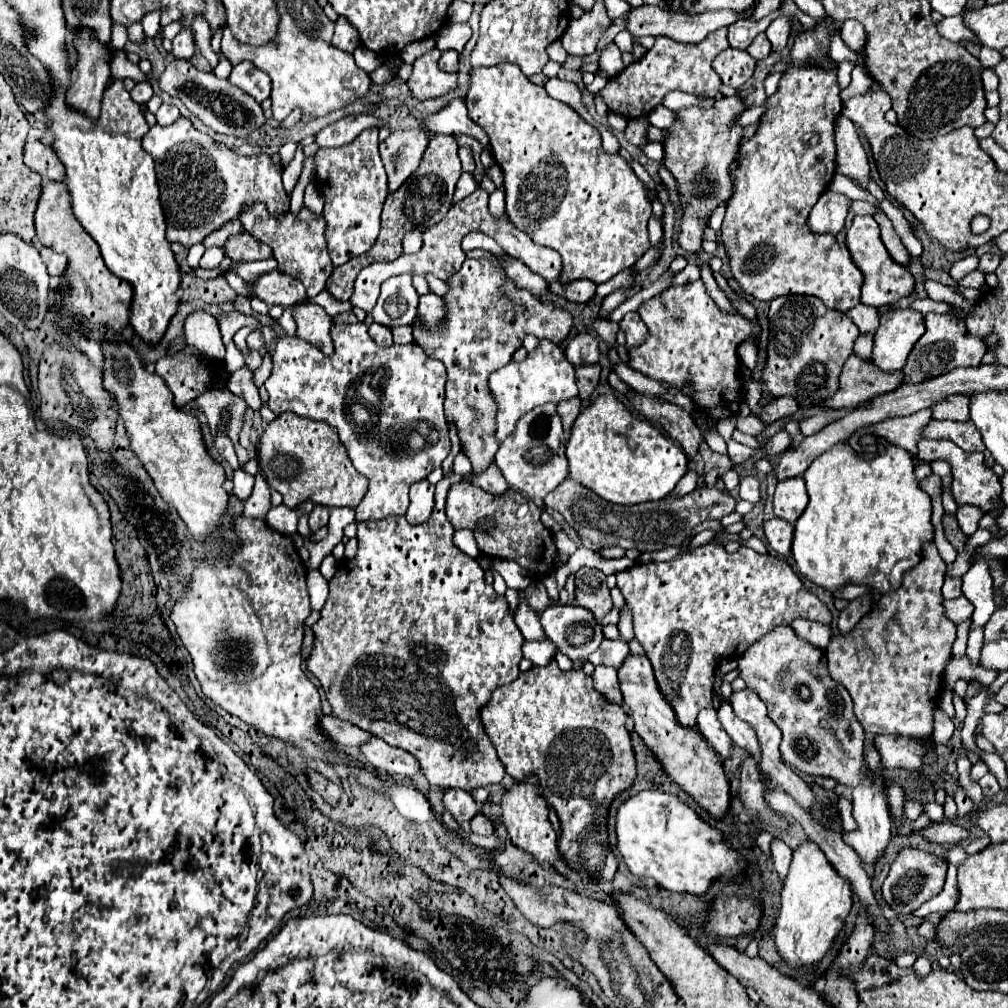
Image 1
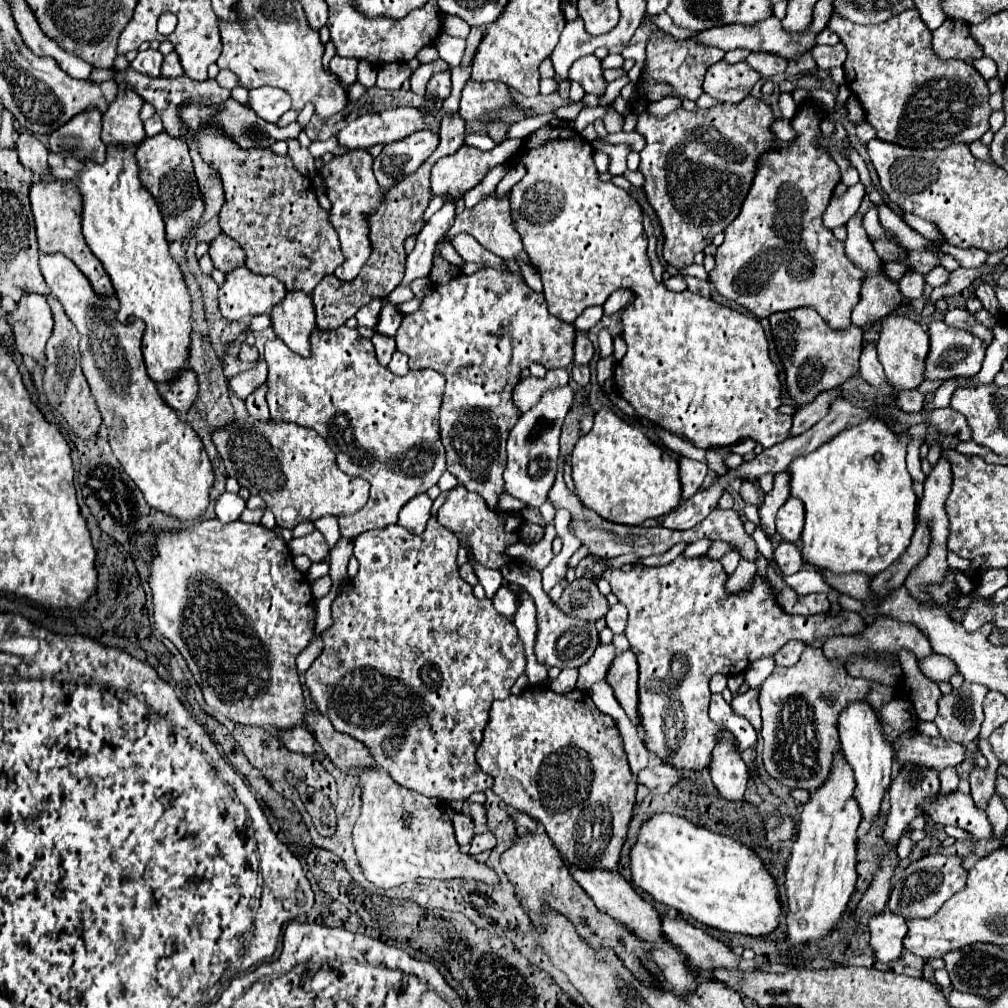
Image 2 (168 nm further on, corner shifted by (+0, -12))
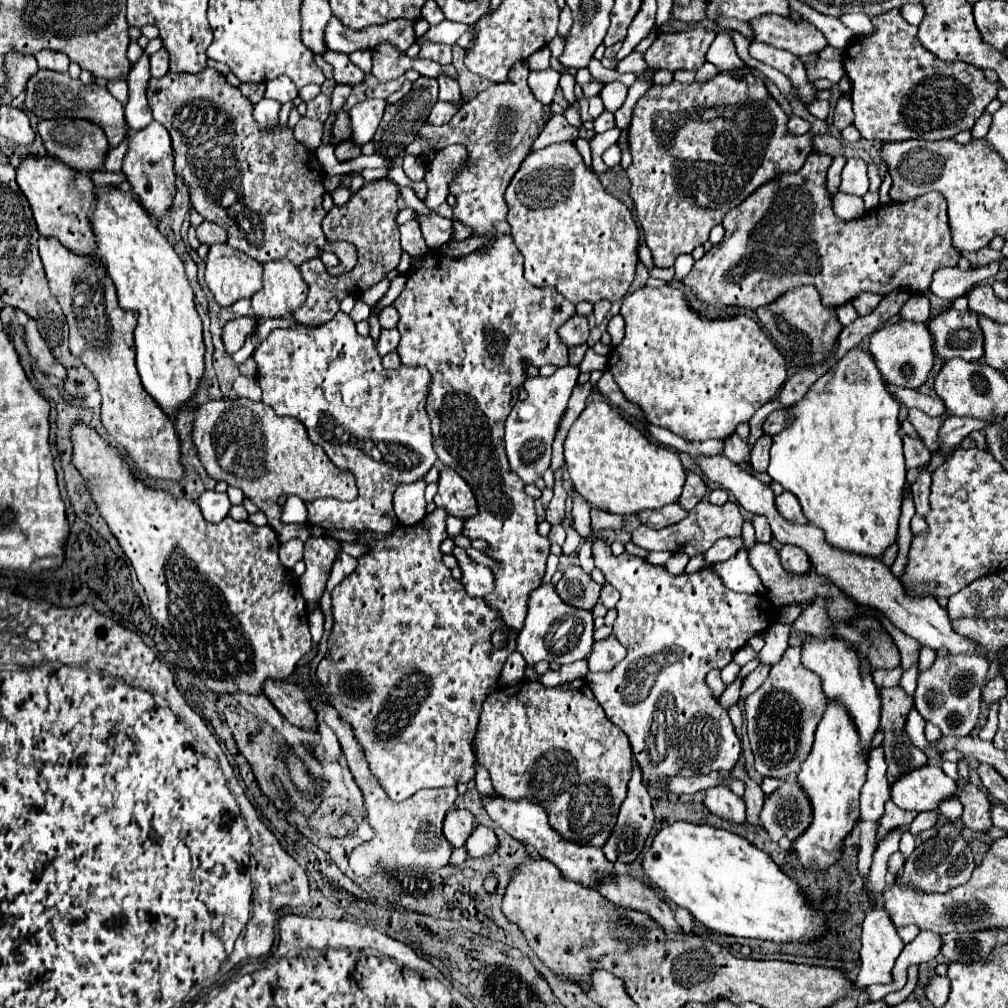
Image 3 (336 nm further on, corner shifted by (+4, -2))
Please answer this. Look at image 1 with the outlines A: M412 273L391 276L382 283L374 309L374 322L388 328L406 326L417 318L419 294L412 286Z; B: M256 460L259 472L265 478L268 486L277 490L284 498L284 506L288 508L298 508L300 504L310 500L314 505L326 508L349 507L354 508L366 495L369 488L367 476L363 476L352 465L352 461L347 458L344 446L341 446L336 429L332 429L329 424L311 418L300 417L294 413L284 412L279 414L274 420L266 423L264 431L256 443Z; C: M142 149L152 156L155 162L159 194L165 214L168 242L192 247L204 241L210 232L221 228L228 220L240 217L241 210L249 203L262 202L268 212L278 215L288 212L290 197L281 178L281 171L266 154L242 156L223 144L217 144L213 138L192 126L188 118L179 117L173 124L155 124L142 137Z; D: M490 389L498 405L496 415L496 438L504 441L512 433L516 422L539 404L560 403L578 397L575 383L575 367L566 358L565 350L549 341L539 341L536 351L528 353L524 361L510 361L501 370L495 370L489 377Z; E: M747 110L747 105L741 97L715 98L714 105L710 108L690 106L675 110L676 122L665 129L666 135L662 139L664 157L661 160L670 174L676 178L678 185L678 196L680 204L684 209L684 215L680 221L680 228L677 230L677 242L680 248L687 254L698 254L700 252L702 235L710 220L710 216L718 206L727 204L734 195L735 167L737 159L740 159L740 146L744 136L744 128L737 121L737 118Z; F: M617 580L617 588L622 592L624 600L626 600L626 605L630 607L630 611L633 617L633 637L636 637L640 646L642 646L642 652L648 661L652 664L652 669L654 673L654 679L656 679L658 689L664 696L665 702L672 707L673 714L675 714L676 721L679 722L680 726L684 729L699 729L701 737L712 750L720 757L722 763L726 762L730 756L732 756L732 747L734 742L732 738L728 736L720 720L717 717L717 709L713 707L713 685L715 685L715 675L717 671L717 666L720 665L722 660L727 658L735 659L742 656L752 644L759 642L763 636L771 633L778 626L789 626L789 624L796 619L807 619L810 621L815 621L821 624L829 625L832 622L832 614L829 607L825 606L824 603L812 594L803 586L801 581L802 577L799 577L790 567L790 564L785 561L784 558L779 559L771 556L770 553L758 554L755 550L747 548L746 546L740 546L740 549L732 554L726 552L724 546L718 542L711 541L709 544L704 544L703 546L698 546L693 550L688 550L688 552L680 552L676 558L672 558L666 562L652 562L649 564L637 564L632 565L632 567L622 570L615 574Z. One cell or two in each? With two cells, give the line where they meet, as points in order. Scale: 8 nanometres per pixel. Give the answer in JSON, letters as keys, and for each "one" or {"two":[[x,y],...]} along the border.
{"A":"one","B":"one","C":"one","D":"one","E":"one","F":{"two":[[713,708],[704,708],[696,716],[697,728]]}}

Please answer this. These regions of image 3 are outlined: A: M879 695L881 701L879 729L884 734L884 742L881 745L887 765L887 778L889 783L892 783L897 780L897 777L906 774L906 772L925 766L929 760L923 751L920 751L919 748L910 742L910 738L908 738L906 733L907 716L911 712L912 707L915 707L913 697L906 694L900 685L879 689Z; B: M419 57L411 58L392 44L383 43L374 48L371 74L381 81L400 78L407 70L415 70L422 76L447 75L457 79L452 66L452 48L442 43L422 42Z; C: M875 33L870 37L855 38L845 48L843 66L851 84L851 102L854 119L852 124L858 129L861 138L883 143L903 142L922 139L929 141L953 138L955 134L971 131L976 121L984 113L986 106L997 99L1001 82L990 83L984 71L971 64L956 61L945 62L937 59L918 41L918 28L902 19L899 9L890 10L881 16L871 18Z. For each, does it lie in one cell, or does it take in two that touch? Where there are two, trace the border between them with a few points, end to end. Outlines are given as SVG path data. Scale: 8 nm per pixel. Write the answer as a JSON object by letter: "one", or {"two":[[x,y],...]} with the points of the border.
{"A":"one","B":{"two":[[419,58],[431,59],[440,64],[450,64]]},"C":"one"}

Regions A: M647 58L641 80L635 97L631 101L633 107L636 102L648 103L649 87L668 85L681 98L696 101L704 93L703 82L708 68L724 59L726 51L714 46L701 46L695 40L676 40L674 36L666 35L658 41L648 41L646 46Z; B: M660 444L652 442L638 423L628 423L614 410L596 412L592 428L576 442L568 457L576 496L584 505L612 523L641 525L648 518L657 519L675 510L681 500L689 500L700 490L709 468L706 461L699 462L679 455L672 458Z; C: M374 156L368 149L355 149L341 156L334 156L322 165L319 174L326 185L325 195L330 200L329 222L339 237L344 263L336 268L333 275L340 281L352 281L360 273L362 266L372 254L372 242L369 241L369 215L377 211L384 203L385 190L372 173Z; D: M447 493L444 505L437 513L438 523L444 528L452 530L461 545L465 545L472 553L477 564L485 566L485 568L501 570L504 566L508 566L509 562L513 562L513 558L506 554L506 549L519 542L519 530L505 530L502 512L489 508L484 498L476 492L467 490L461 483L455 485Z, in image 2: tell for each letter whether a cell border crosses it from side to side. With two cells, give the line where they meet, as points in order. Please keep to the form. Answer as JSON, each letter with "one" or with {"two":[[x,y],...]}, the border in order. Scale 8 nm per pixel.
{"A":"one","B":{"two":[[677,458],[678,479],[682,499]]},"C":"one","D":"one"}

